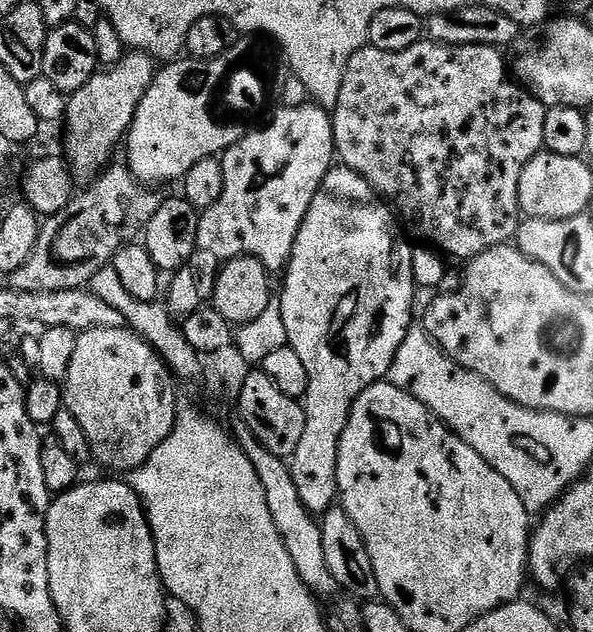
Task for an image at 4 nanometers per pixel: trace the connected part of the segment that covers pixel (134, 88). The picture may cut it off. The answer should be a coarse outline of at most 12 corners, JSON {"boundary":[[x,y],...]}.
{"boundary":[[131,51],[70,94],[67,153],[90,182],[112,164],[157,74]]}

